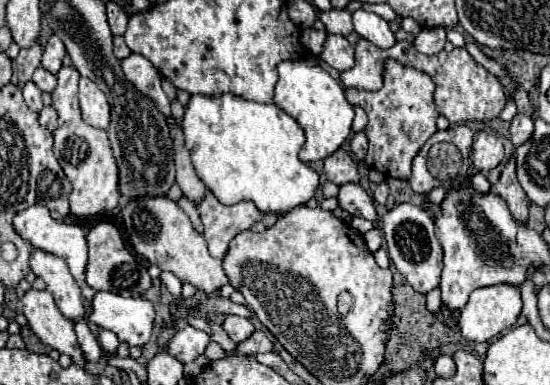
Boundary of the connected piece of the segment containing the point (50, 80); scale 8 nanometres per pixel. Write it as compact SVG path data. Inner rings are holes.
M42 66L36 68L32 80L34 80L34 84L36 84L42 92L52 92L52 90L56 88L56 82L58 82L58 78L56 78L54 74L50 74L48 70L44 70Z

